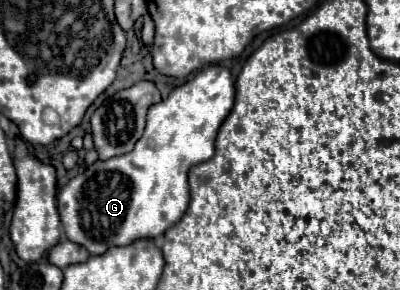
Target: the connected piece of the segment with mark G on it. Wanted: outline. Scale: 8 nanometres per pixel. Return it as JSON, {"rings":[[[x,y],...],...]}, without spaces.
{"rings":[[[212,64],[202,68],[186,84],[174,88],[166,100],[150,106],[144,136],[138,140],[132,152],[110,158],[106,162],[96,160],[92,168],[74,176],[60,190],[58,212],[60,212],[66,236],[76,244],[86,246],[90,254],[102,254],[110,248],[110,244],[124,246],[140,238],[162,236],[166,228],[170,228],[184,216],[190,200],[188,170],[190,166],[206,162],[214,156],[214,140],[216,140],[218,128],[222,126],[222,122],[226,120],[226,116],[234,106],[234,96],[236,96],[236,88],[234,88],[234,78],[230,70],[224,66]]]}

